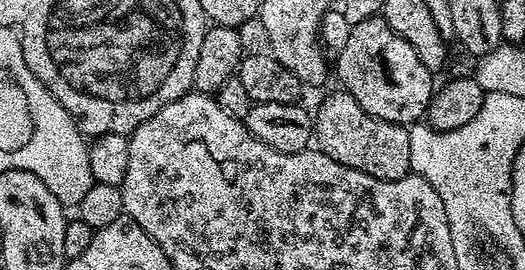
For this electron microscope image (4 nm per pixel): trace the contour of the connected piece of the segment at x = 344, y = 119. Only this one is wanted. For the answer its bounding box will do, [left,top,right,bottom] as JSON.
[315,90,411,181]

